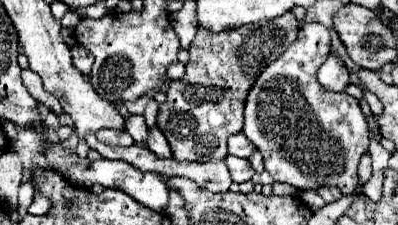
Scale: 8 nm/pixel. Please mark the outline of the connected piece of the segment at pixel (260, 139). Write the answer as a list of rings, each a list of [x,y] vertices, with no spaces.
[[[304,23],[296,41],[250,87],[242,133],[262,153],[264,167],[274,181],[288,183],[296,189],[336,185],[342,195],[352,197],[360,189],[358,163],[368,151],[370,131],[354,97],[330,93],[316,81],[316,71],[328,59],[330,51],[328,29],[320,23]]]

